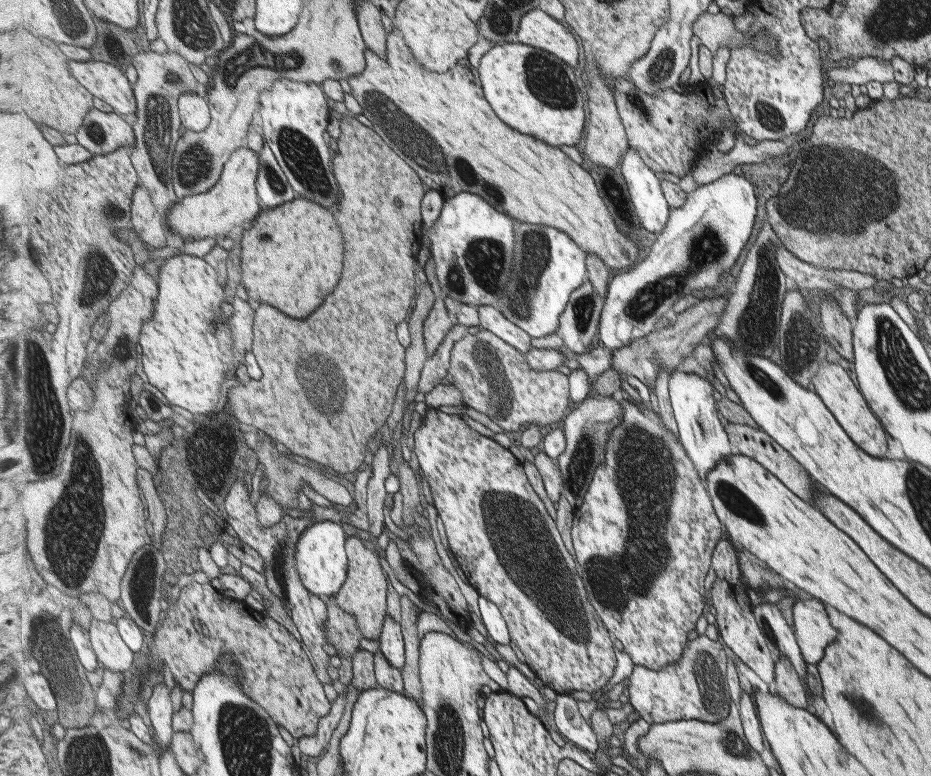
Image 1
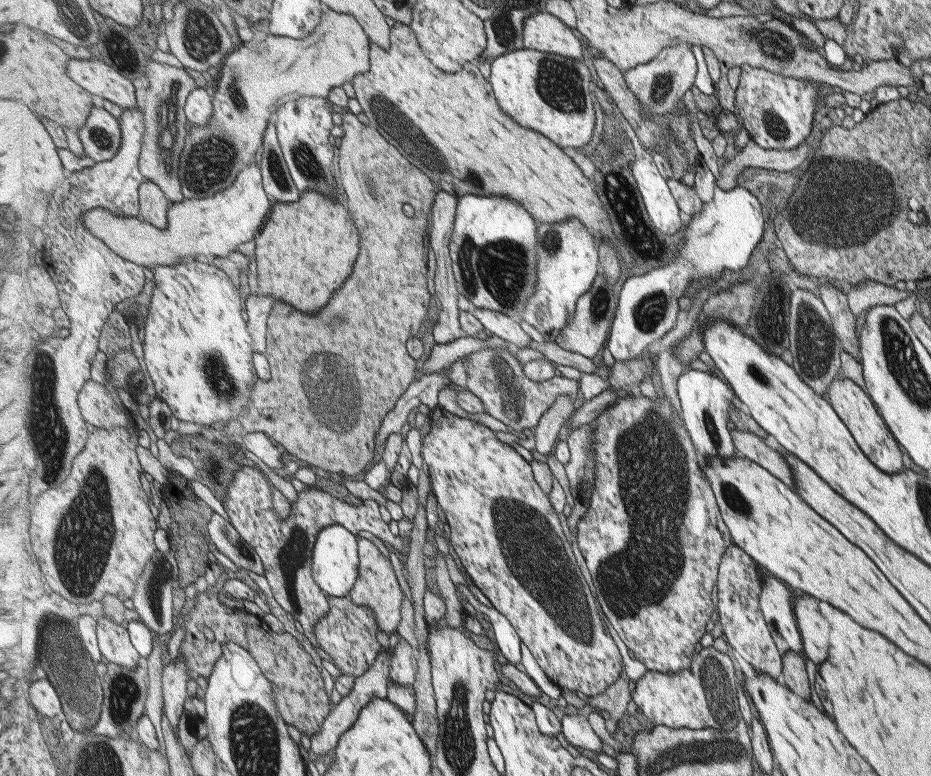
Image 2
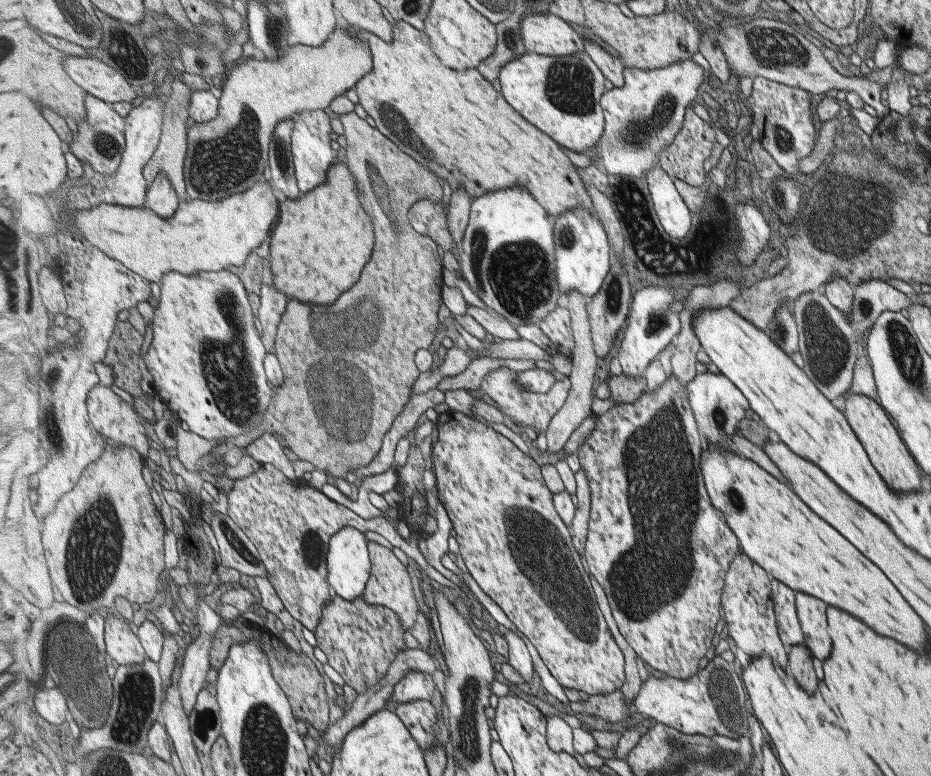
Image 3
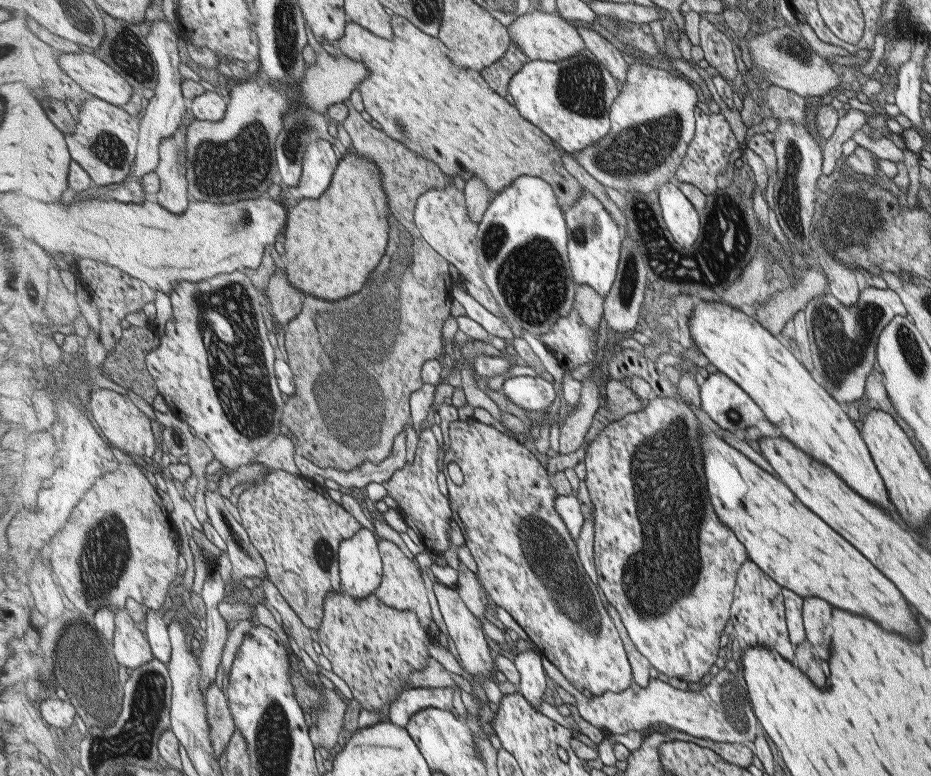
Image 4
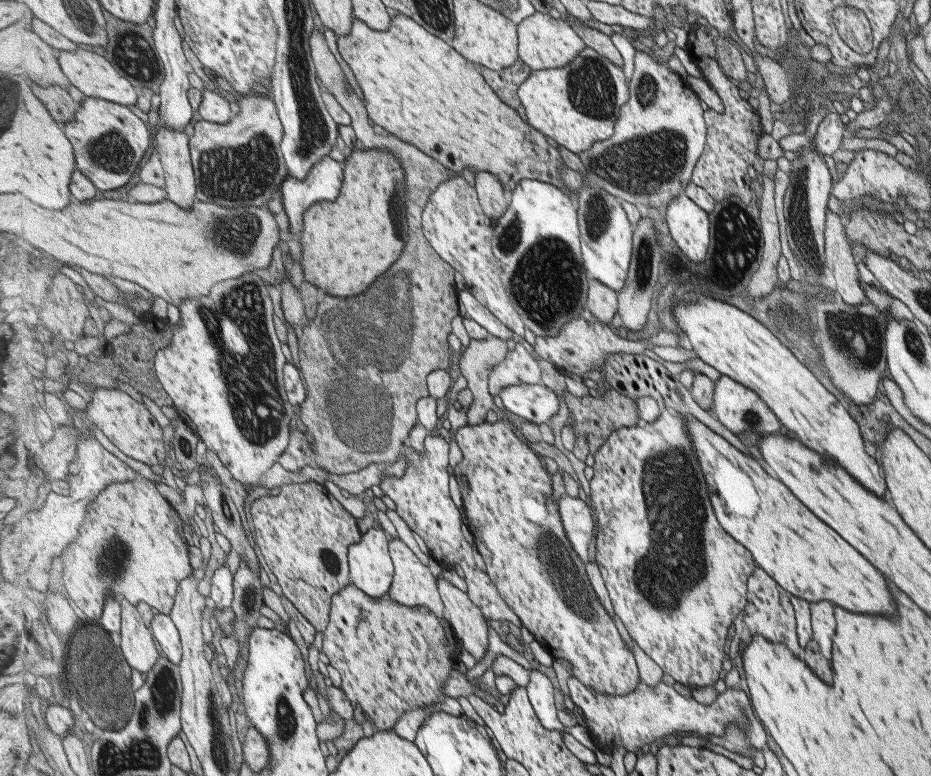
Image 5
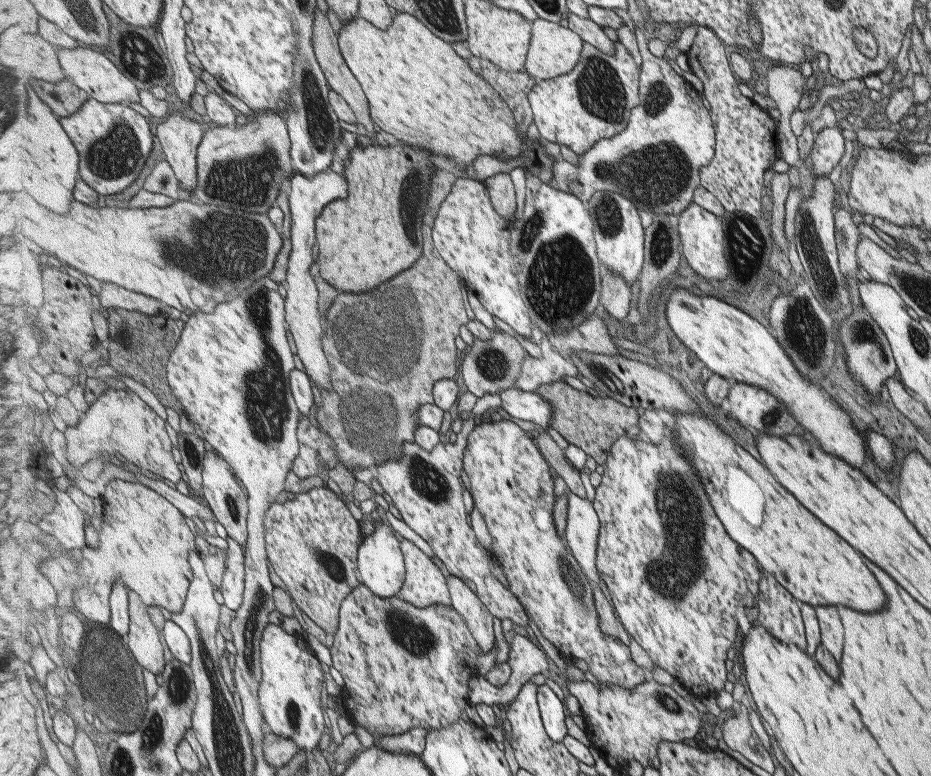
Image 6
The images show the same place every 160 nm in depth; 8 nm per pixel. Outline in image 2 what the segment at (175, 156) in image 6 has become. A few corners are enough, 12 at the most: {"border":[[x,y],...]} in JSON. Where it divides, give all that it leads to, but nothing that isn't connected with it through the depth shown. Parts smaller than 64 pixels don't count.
{"border":[[156,183],[140,186],[141,219],[164,229],[173,204]]}

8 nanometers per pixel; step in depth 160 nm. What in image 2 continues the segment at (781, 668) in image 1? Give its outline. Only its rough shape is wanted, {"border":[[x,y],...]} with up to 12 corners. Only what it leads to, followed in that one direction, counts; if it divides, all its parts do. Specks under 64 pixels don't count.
{"border":[[786,651],[780,681],[792,693],[809,698],[802,655]]}

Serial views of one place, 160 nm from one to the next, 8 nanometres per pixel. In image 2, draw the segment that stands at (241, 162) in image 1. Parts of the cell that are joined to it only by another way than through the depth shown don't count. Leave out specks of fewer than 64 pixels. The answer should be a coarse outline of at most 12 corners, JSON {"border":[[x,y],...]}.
{"border":[[260,165],[211,198],[171,204],[164,229],[97,207],[81,221],[155,271],[229,258],[275,202]]}

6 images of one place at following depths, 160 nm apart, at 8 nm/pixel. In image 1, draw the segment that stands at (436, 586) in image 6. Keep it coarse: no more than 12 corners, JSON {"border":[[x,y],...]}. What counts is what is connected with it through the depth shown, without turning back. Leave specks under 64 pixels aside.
{"border":[[348,537],[348,578],[336,603],[379,640],[389,578],[361,538]]}

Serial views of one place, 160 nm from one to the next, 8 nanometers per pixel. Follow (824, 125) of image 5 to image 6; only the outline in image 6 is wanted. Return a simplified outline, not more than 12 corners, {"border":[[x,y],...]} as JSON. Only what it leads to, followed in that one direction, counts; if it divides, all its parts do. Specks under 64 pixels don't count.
{"border":[[836,127],[814,135],[812,176],[829,176],[843,154]]}

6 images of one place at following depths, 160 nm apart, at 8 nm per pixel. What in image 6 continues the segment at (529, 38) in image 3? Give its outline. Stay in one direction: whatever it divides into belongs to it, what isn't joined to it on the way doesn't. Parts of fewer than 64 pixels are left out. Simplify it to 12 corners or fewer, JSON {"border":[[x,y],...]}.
{"border":[[539,17],[526,72],[538,82],[580,64],[584,39]]}

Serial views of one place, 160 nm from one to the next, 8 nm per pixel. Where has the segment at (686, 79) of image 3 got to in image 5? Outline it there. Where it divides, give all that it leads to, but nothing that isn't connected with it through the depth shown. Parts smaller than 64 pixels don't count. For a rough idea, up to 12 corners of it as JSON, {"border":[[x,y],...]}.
{"border":[[635,54],[614,135],[563,164],[577,194],[601,187],[664,209],[705,146],[697,96]]}

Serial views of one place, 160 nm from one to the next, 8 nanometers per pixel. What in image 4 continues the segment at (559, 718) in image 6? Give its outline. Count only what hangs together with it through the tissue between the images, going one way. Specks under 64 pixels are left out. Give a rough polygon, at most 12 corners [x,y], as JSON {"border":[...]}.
{"border":[[516,654],[522,681],[519,692],[535,707],[547,692],[543,655]]}

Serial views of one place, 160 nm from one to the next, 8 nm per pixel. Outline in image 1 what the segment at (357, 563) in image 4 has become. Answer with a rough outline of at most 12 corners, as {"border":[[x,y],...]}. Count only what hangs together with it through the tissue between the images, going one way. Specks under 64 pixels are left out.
{"border":[[316,522],[297,545],[298,578],[313,594],[347,581],[348,536]]}

